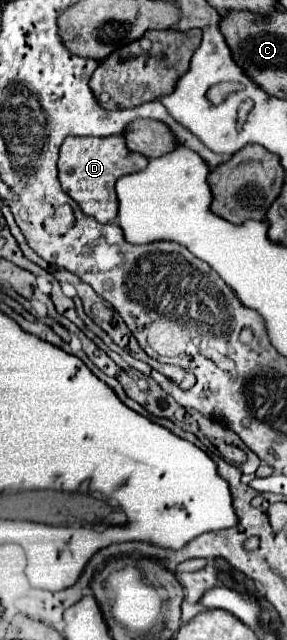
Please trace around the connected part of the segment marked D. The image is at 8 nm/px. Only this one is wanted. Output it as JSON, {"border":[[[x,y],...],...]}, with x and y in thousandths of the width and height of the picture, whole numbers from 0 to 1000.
{"border":[[[418,211],[390,214],[230,214],[209,230],[209,248],[202,248],[202,280],[293,336],[314,336],[341,342],[348,348],[390,348],[404,345],[411,333],[411,314],[397,286],[411,277],[439,270],[474,270],[516,258],[516,248],[502,242],[439,236],[439,223],[425,223]]]}

